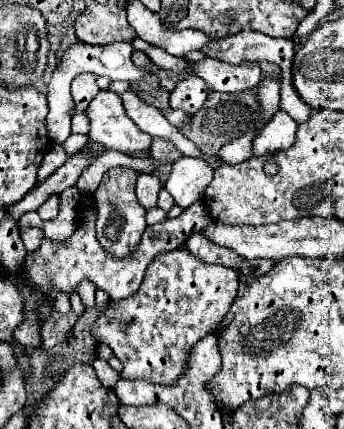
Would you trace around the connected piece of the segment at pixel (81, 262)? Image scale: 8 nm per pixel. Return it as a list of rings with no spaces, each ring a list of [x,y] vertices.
[[[88,208],[88,214],[82,216],[82,220],[76,222],[76,232],[72,234],[70,240],[66,240],[66,244],[56,244],[48,238],[44,238],[40,250],[36,254],[28,254],[26,258],[26,280],[32,282],[36,288],[40,288],[46,298],[54,300],[56,292],[74,292],[76,286],[80,284],[80,280],[88,278],[96,284],[96,288],[106,290],[110,294],[110,298],[120,300],[120,298],[128,298],[130,294],[134,294],[138,290],[138,286],[142,284],[144,278],[144,270],[148,264],[126,264],[126,258],[110,258],[110,254],[106,254],[100,246],[98,240],[94,236],[94,220],[96,220],[96,208]]]

